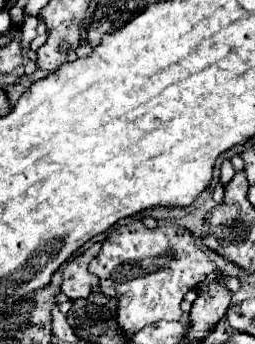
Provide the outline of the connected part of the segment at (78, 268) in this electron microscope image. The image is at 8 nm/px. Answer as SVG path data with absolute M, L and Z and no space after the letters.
M96 242L86 252L82 252L80 256L76 256L66 264L62 292L72 300L86 298L90 292L94 292L100 286L100 278L88 270L88 264L100 254L100 250L102 242Z

